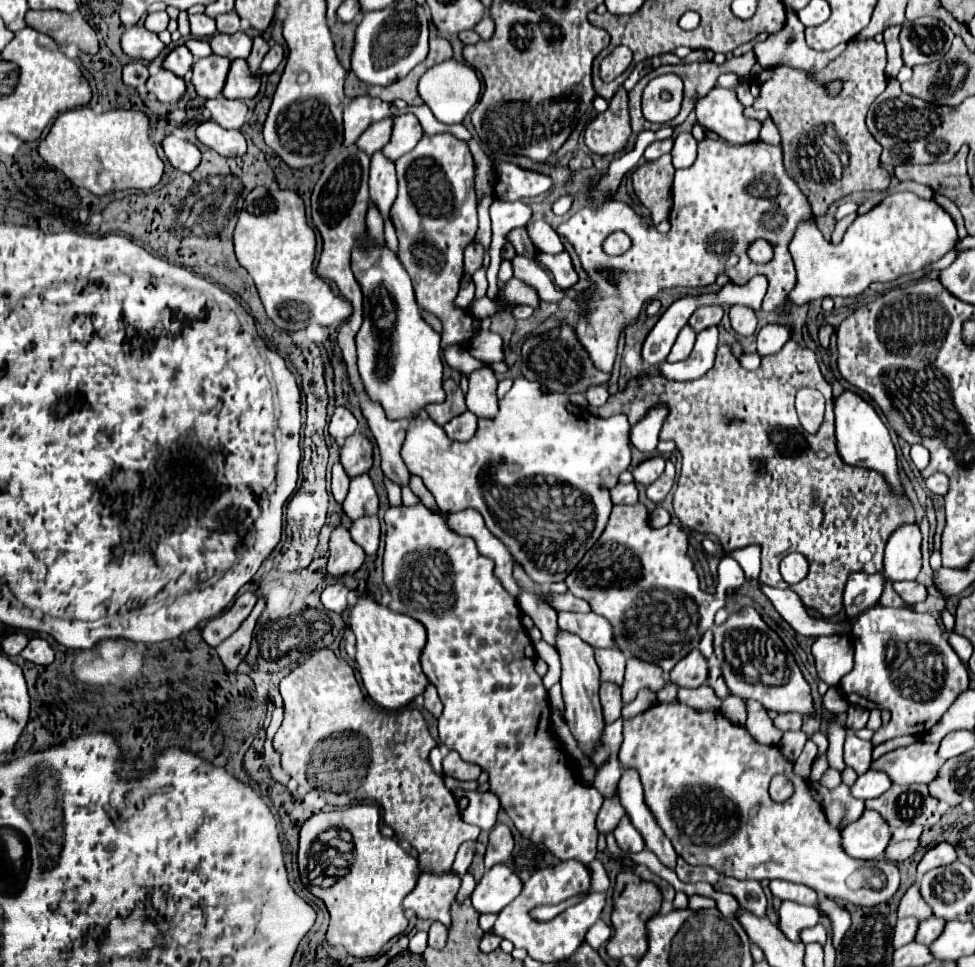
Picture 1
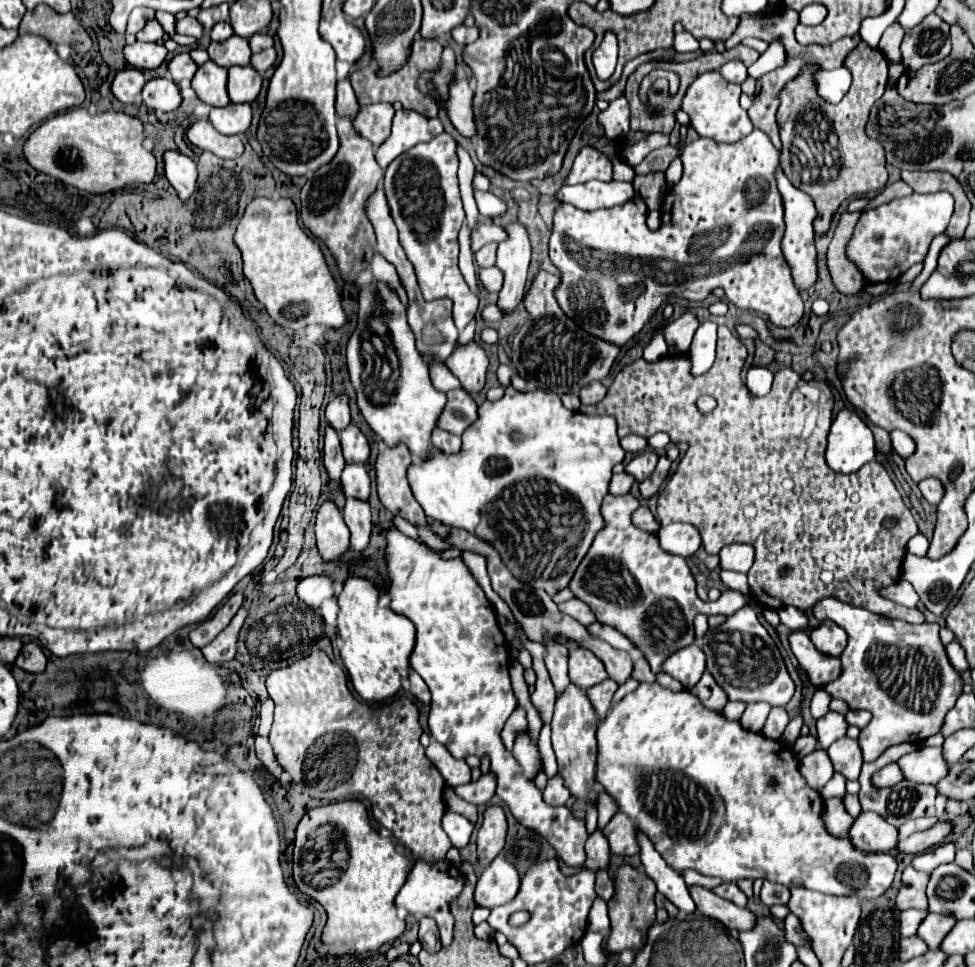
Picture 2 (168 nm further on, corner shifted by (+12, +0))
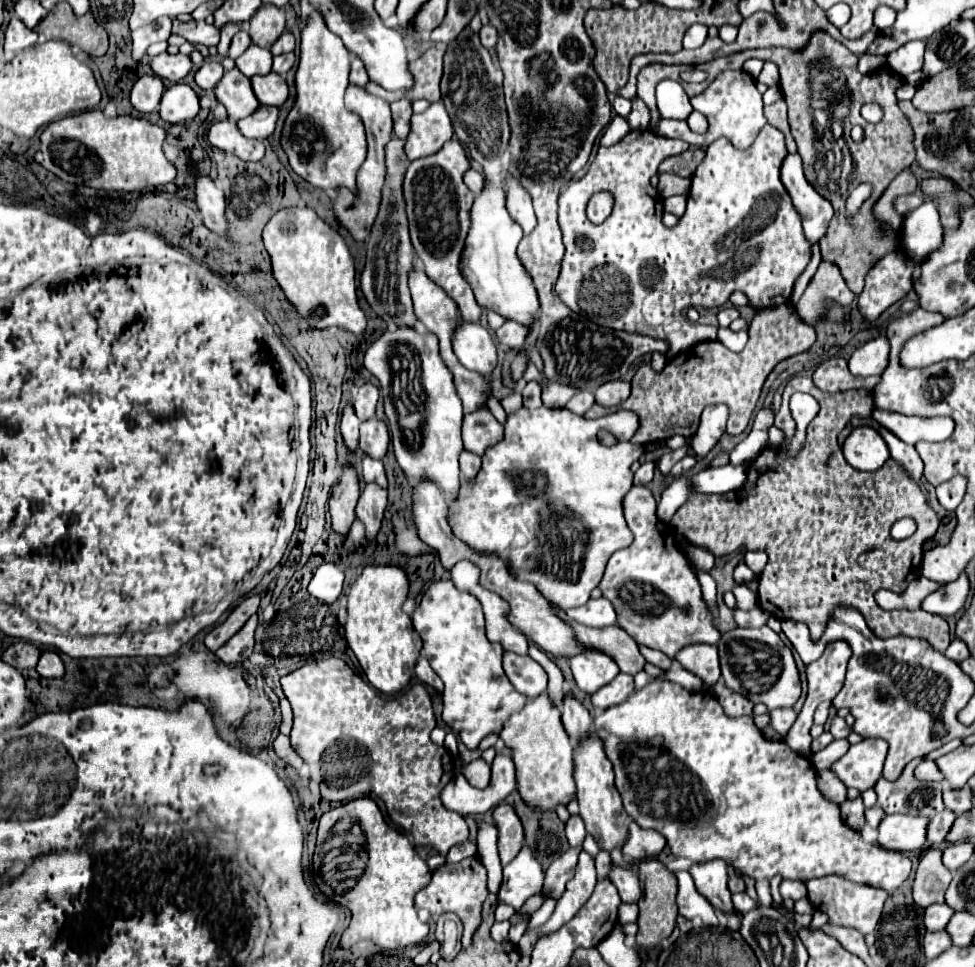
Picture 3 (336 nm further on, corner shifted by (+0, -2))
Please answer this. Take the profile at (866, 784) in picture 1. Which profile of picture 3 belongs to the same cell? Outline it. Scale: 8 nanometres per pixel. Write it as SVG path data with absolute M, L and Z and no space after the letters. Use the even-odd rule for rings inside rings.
M923 759L917 767L915 767L915 779L923 779L923 781L943 781L943 775L939 773L937 765L929 759Z

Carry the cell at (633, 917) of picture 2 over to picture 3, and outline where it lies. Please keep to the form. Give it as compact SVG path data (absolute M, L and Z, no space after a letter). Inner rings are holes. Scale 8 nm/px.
M655 859L643 861L639 865L639 879L643 883L643 895L639 899L639 931L637 931L637 947L655 947L663 939L667 939L675 927L675 917L677 917L677 903L675 903L675 893L677 893L677 879L671 871L665 869Z

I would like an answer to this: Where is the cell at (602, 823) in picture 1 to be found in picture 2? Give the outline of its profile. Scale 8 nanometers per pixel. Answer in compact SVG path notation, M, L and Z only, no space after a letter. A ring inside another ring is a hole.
M597 829L593 835L589 835L587 839L587 845L585 845L585 863L581 867L567 867L567 871L563 871L565 875L573 875L573 873L579 873L583 869L589 869L589 871L601 871L601 869L607 869L609 867L609 857L611 857L611 851L609 851L609 845L607 845L607 839L603 837L603 833Z

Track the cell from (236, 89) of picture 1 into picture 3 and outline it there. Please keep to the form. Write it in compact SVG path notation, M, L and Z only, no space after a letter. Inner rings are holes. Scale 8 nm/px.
M267 73L267 75L255 75L251 77L251 87L255 91L255 97L261 105L283 105L287 95L289 95L289 87L287 83L277 75L277 73Z

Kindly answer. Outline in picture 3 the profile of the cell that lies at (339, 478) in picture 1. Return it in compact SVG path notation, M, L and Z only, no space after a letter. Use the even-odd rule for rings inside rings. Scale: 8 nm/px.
M347 405L343 409L343 417L341 417L341 435L343 435L343 443L345 443L345 447L347 447L349 453L353 453L357 449L359 425L361 425L361 421L355 417L353 407Z

